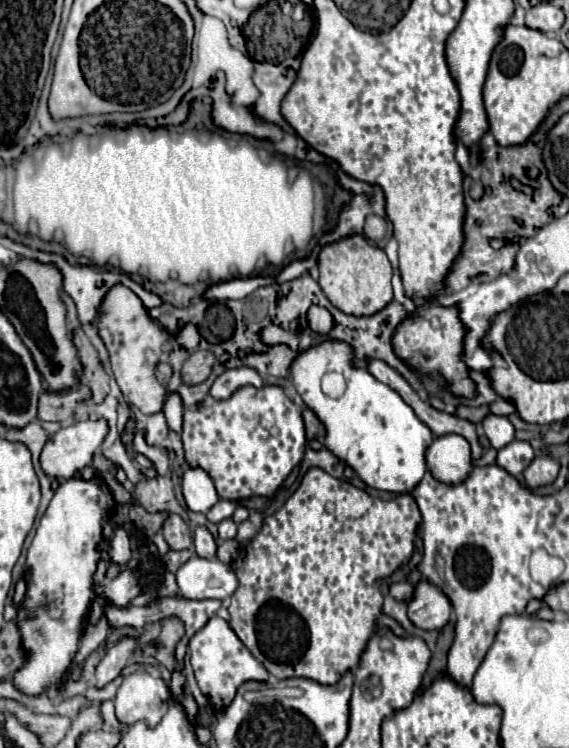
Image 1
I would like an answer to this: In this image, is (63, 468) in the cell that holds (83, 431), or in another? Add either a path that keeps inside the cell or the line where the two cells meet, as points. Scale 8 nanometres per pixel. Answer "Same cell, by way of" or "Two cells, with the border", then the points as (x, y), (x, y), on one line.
Same cell, by way of (77, 455)

